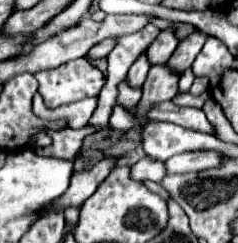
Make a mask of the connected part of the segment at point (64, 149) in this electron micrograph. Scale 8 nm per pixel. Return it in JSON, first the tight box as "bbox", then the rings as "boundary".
{"bbox":[40,124,111,161],"boundary":[[[108,124],[104,127],[87,125],[82,129],[66,128],[64,130],[45,132],[52,138],[52,149],[40,149],[41,156],[56,157],[65,160],[75,161],[81,149],[85,137],[104,129],[111,129]]]}

